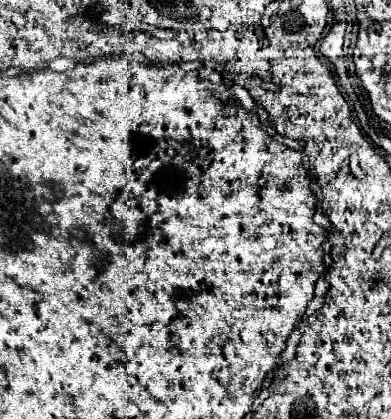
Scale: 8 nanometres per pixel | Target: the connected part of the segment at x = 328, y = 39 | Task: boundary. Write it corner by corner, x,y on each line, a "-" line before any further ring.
334,23
328,35
320,43
320,53
326,57
330,63
336,63
342,57
342,41
344,41
344,31
346,23

